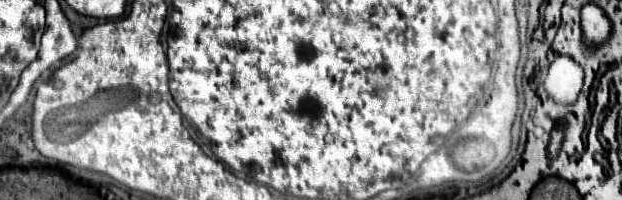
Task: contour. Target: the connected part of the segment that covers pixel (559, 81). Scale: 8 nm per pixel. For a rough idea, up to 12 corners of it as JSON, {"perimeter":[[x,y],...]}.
{"perimeter":[[558,54],[542,84],[554,102],[572,106],[582,92],[584,70]]}

